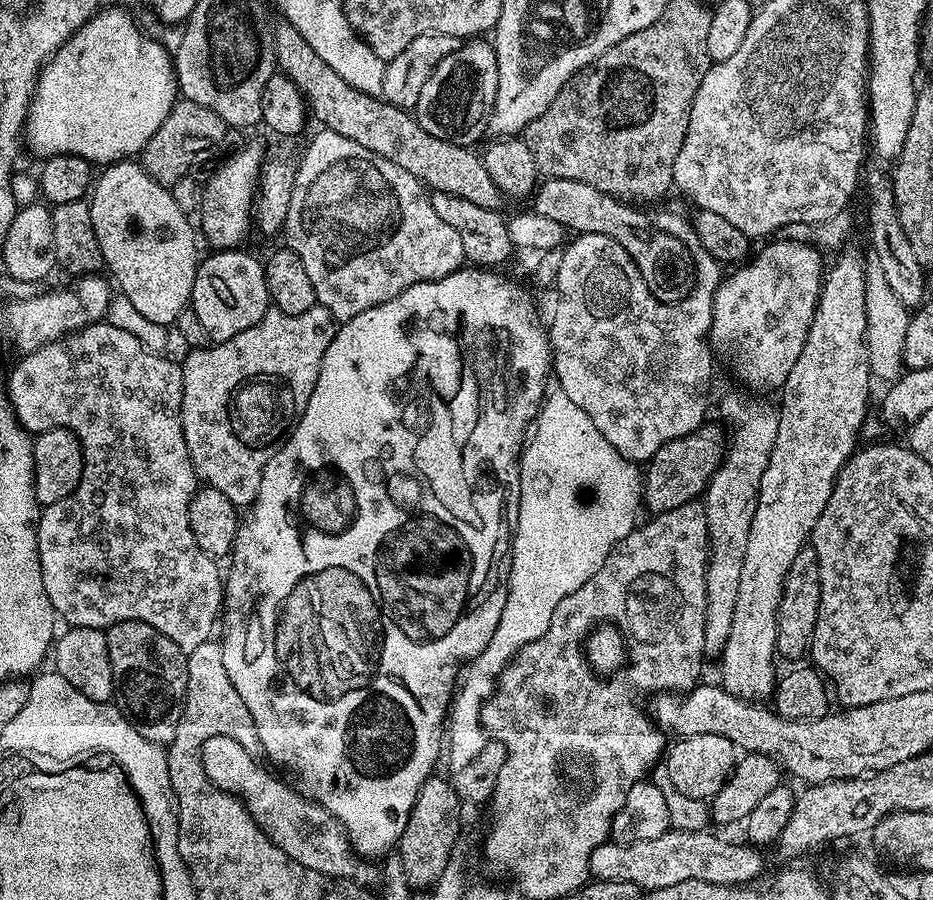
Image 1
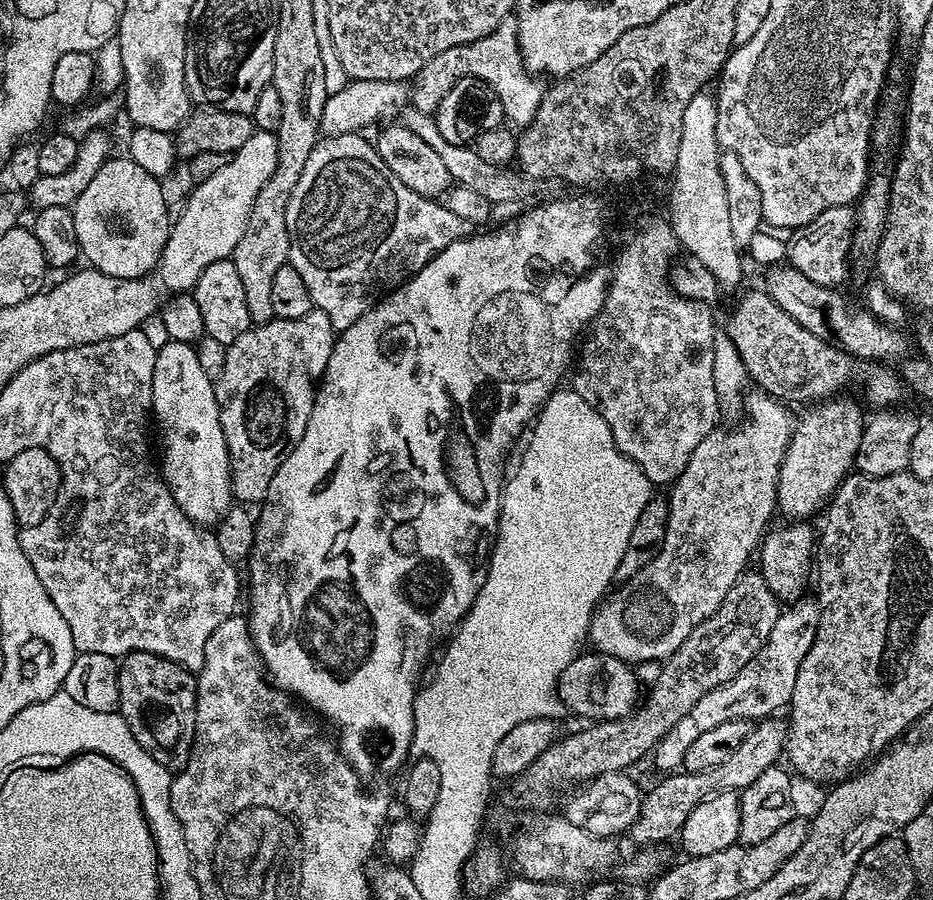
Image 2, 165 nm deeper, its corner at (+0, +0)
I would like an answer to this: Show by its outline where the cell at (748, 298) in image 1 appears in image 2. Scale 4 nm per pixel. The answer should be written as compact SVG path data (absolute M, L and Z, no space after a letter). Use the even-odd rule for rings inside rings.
M849 205L834 206L830 210L822 210L822 214L818 214L818 218L814 218L806 226L802 226L795 233L796 236L791 238L787 245L787 259L792 267L797 268L802 274L806 274L806 278L810 278L810 282L816 282L818 286L839 289L840 283L848 276L848 256L853 255L852 239L856 233L856 214Z

